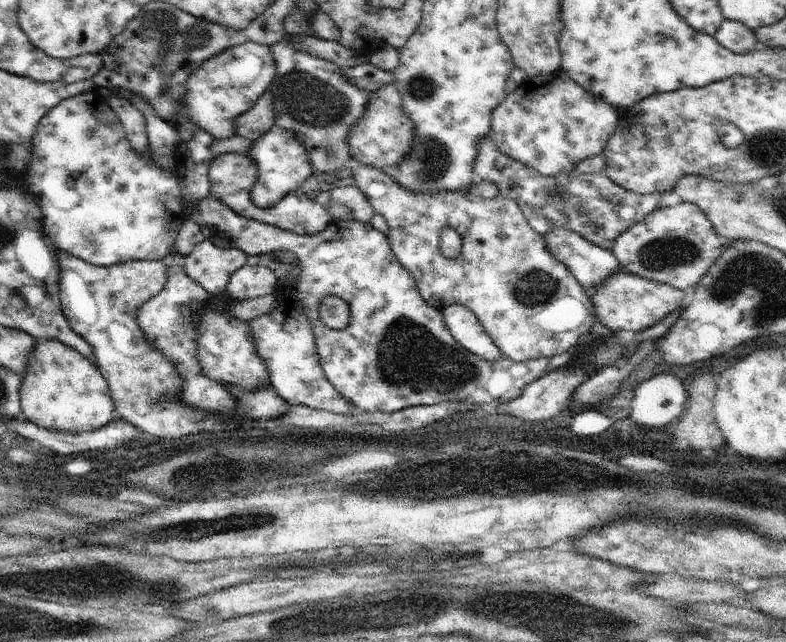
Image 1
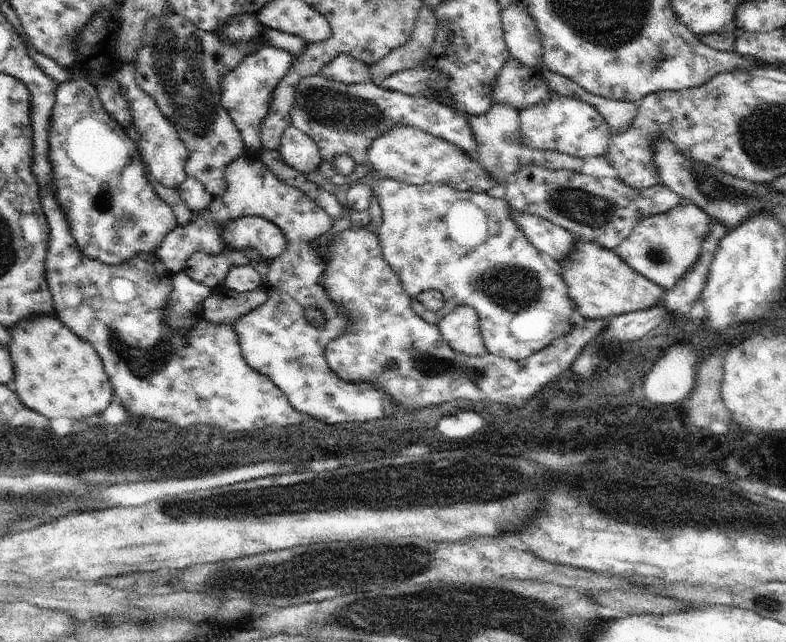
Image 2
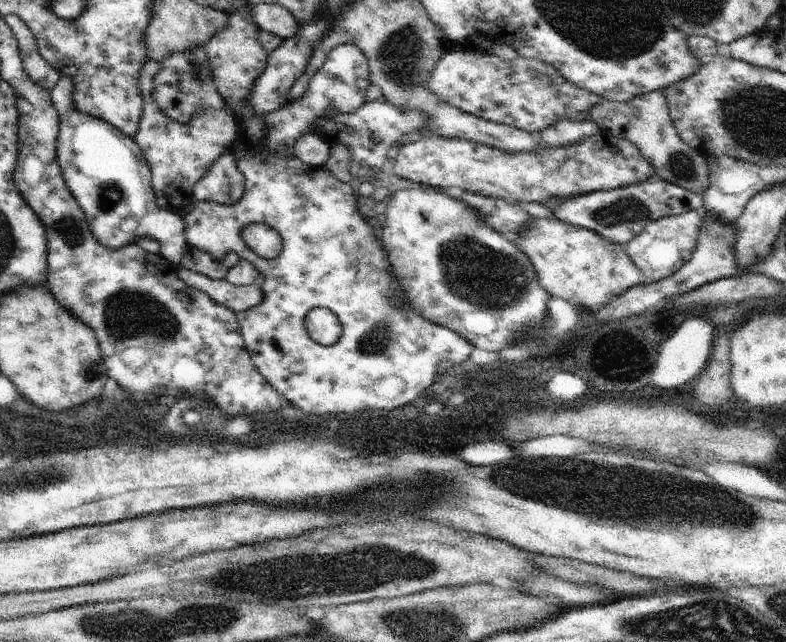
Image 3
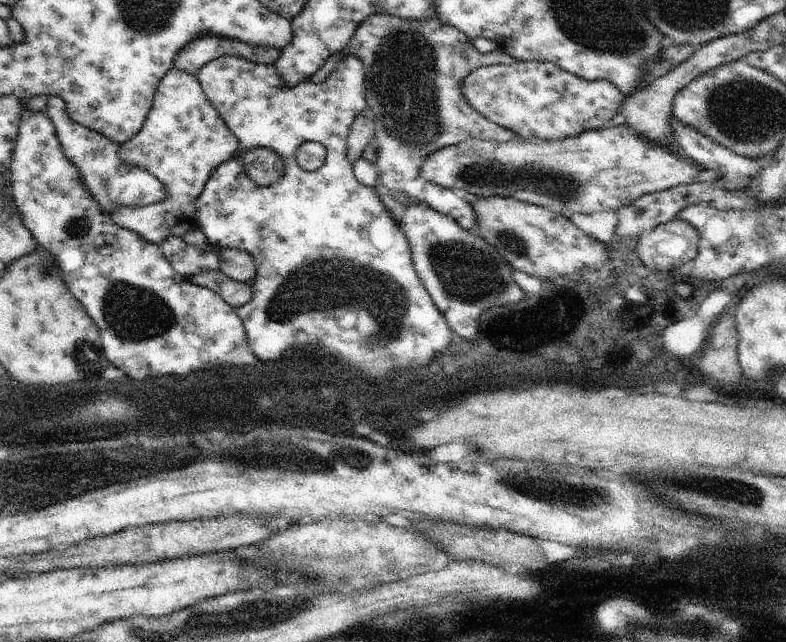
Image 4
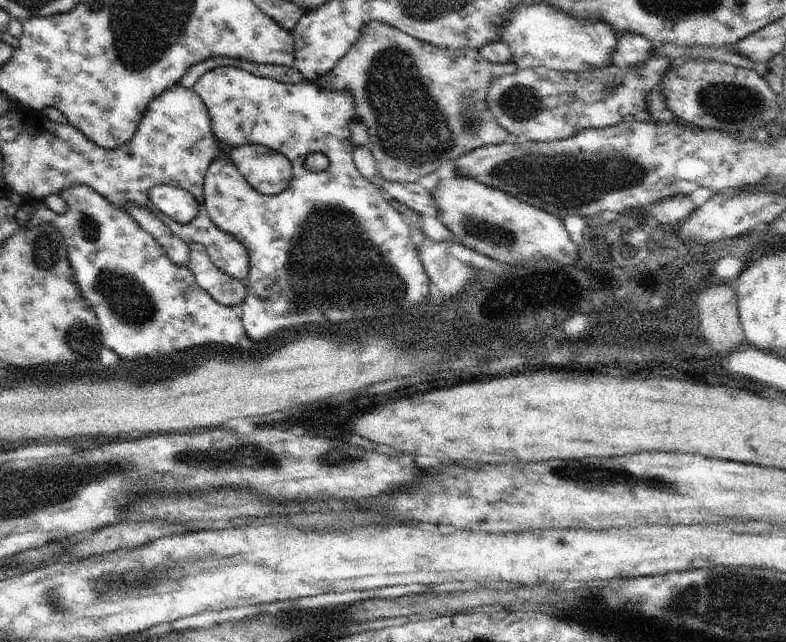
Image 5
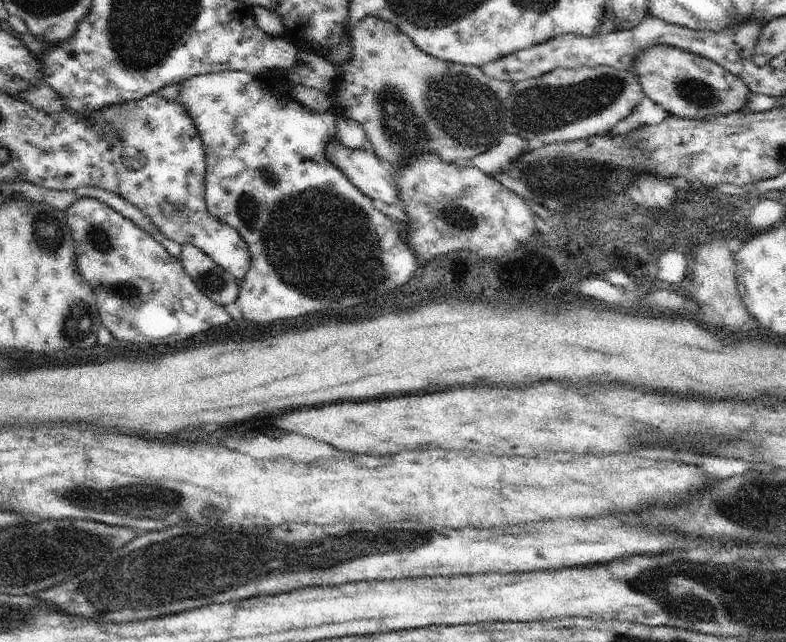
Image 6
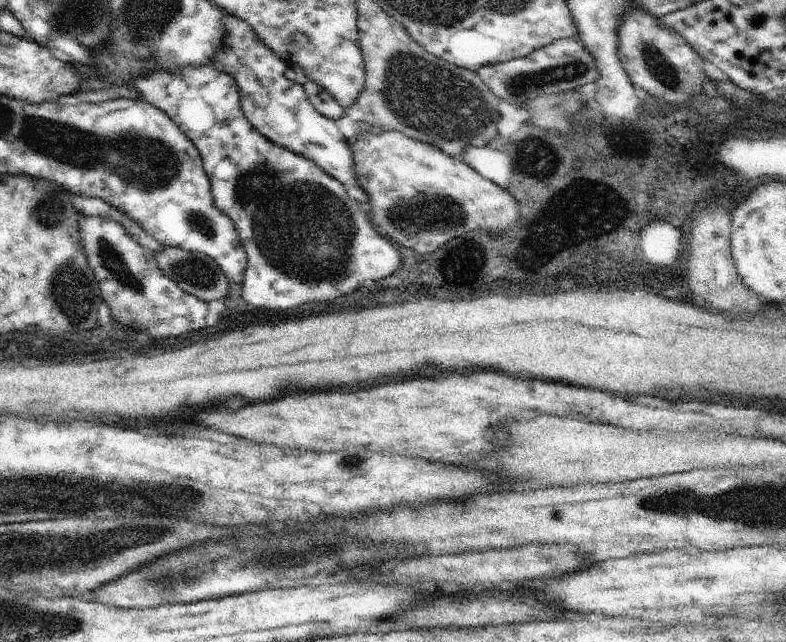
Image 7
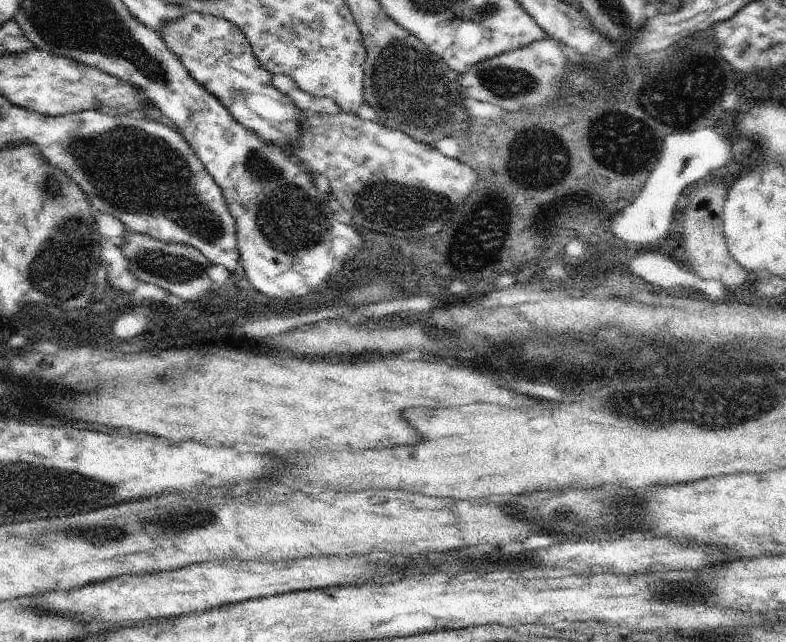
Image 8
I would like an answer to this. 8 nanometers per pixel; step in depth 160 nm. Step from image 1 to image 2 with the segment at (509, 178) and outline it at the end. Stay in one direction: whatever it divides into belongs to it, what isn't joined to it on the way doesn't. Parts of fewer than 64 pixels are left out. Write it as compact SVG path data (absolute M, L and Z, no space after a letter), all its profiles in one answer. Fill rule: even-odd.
M319 74L306 77L297 86L291 117L291 124L310 136L320 149L324 164L319 166L318 172L329 178L332 184L342 186L352 185L372 170L373 166L369 161L371 144L398 127L416 127L451 142L474 156L477 152L477 144L467 118L455 112L451 105L432 97L412 96L400 91L383 89L370 81L345 85L327 80ZM336 155L349 156L355 162L354 170L350 174L342 175L333 168L332 161ZM516 167L516 172L506 181L501 194L517 211L541 216L584 242L597 242L609 249L621 245L641 220L687 202L664 183L637 189L620 178L570 173L570 169Z

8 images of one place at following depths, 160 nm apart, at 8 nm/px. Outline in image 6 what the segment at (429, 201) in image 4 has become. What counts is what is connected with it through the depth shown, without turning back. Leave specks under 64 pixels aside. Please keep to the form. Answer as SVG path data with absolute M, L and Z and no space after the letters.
M334 137L325 144L325 155L328 162L331 162L341 173L356 187L361 190L369 199L382 200L386 204L400 204L399 192L393 179L391 168L389 168L377 154L370 149L351 149L341 143L338 137Z

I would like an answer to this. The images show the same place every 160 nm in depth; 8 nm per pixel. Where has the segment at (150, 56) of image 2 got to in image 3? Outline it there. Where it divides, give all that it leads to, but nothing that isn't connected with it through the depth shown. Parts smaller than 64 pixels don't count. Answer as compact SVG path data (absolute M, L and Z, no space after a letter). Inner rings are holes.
M203 48L186 51L182 54L173 54L160 64L161 69L153 82L153 97L170 118L187 123L191 121L193 114L200 107L208 105L213 109L225 108L224 99L218 94L211 81L211 70L205 61ZM230 151L224 153L209 173L195 184L194 201L216 201L225 205L238 202L245 189L245 176L238 170Z

